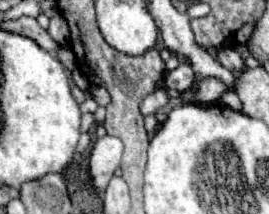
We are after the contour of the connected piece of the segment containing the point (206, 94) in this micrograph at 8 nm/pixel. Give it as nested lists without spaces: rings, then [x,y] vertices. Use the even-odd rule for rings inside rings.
[[[203,80],[201,84],[199,84],[199,90],[193,94],[193,92],[185,92],[183,94],[183,98],[185,100],[199,100],[199,102],[205,102],[205,104],[209,104],[211,100],[217,100],[223,92],[227,92],[227,88],[219,82],[219,80]]]

